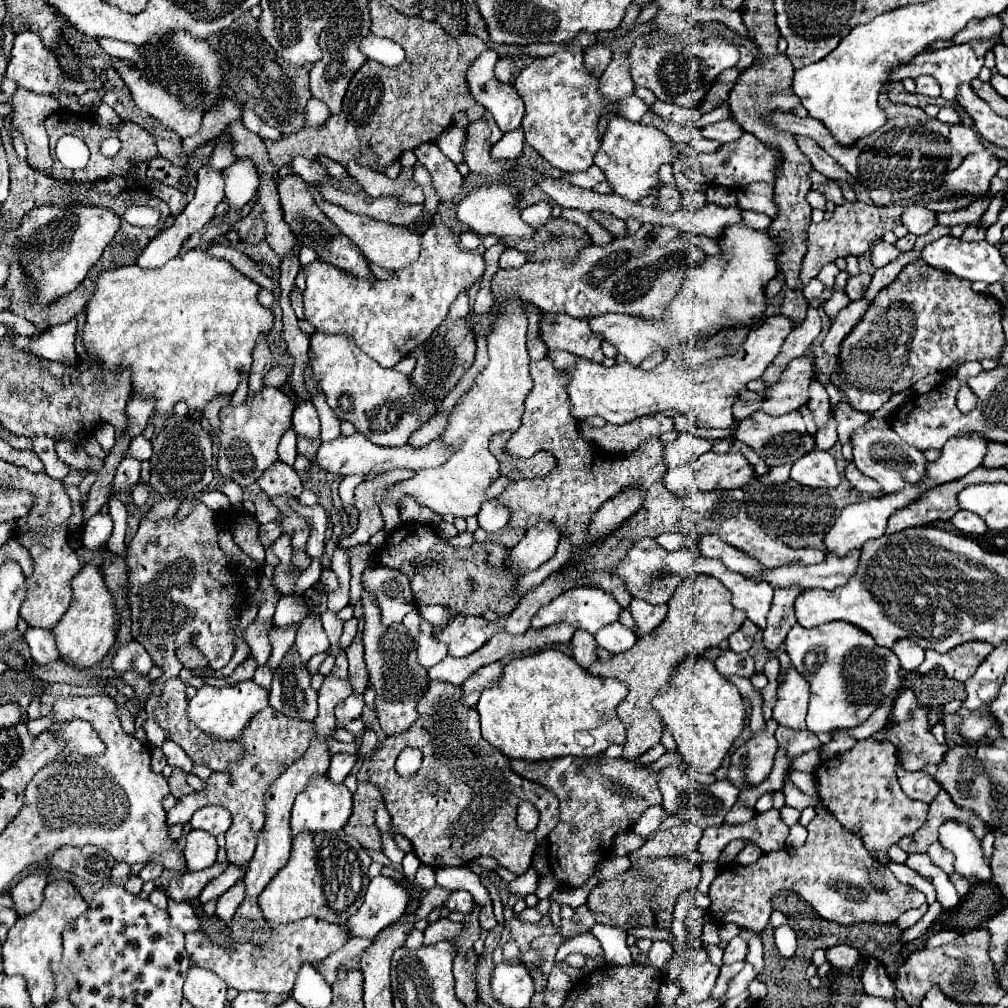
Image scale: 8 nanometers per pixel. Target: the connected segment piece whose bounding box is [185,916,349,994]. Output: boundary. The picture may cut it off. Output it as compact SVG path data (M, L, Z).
M305 918L291 924L275 924L267 922L263 932L245 930L243 922L229 922L229 944L219 946L209 940L203 932L191 932L185 934L187 952L191 956L191 962L195 966L207 968L215 972L229 988L235 988L239 992L247 990L261 990L261 992L291 992L297 972L303 964L313 964L315 960L327 958L331 952L339 950L347 940L349 932L339 924L329 924L317 918Z

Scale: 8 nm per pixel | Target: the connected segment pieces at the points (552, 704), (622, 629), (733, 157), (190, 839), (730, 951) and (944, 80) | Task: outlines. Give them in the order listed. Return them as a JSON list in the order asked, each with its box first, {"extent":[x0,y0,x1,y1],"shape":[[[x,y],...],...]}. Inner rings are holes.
[{"extent":[477,650,625,762],"shape":[[[539,650],[509,662],[499,684],[481,694],[477,702],[481,732],[509,758],[537,762],[561,756],[595,756],[611,744],[625,742],[625,726],[615,712],[625,694],[623,682],[589,674],[561,650]]]},{"extent":[595,622,637,654],"shape":[[[613,622],[613,624],[605,626],[605,628],[601,628],[595,634],[595,638],[597,638],[597,644],[601,648],[609,650],[611,654],[621,654],[621,652],[633,648],[635,642],[637,642],[635,632],[629,630],[627,626],[623,626],[621,622]]]},{"extent":[701,132,783,190],"shape":[[[743,132],[743,136],[739,140],[719,146],[719,150],[715,154],[703,156],[701,168],[703,168],[703,174],[707,176],[707,180],[711,184],[723,186],[723,188],[729,188],[729,190],[737,190],[737,188],[743,188],[751,182],[775,184],[775,170],[781,164],[781,160],[783,160],[783,154],[779,150],[769,148],[759,138],[755,138],[753,134]]]},{"extent":[185,830,217,872],"shape":[[[191,830],[187,834],[187,844],[185,844],[185,858],[187,858],[187,868],[191,872],[203,870],[215,864],[217,858],[217,840],[209,832],[203,830]]]},{"extent":[723,936,747,964],"shape":[[[735,936],[727,944],[727,948],[723,950],[723,964],[733,964],[737,960],[745,960],[745,956],[747,956],[747,944],[745,944],[743,938]]]},{"extent":[891,36,1003,127],"shape":[[[997,36],[997,38],[987,38],[987,40],[971,40],[971,42],[965,42],[965,44],[959,44],[959,46],[949,46],[949,48],[943,48],[943,50],[925,50],[925,54],[917,54],[917,58],[913,58],[913,62],[907,62],[905,66],[901,66],[901,70],[897,70],[897,74],[893,74],[891,82],[903,82],[905,78],[917,78],[921,74],[929,74],[933,76],[935,80],[939,80],[941,84],[941,96],[951,102],[954,108],[960,113],[961,123],[964,126],[971,127],[974,120],[965,112],[961,112],[955,96],[957,96],[957,86],[961,82],[971,82],[973,78],[977,78],[981,66],[983,66],[983,58],[989,50],[993,50],[993,46],[1001,44],[1003,40]]]}]

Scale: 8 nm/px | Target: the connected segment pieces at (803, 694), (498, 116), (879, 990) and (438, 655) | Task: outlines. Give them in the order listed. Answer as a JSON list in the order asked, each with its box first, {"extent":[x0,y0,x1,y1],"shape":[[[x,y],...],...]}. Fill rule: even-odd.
[{"extent":[773,668,809,730],"shape":[[[795,668],[787,672],[785,682],[777,688],[777,706],[773,708],[773,718],[793,730],[805,730],[805,714],[809,702],[809,684]]]},{"extent":[467,50,525,132],"shape":[[[485,50],[479,54],[467,70],[467,88],[471,96],[493,114],[497,126],[503,132],[509,132],[521,126],[525,108],[517,90],[513,90],[513,84],[499,82],[493,74],[497,60],[499,54],[495,50]]]},{"extent":[863,958,895,1000],"shape":[[[873,958],[865,960],[865,970],[863,970],[863,986],[865,986],[865,992],[867,994],[873,994],[873,996],[879,996],[879,998],[889,998],[889,1000],[895,1000],[895,986],[893,982],[889,980],[885,968],[875,962]]]},{"extent":[417,634,447,670],"shape":[[[421,634],[417,638],[417,662],[425,670],[429,670],[437,662],[441,662],[445,656],[447,656],[447,646],[441,644],[441,642],[437,642],[433,636]]]}]

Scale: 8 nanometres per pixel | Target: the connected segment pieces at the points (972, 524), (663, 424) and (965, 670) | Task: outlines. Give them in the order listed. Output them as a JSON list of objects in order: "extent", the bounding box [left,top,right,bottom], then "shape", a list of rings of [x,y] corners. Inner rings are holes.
[{"extent":[951,510,987,536],"shape":[[[959,510],[953,518],[951,518],[951,524],[963,532],[963,534],[973,534],[973,536],[979,536],[979,534],[985,534],[987,532],[987,524],[973,512],[967,512],[967,510]]]},{"extent":[579,414,673,452],"shape":[[[663,414],[641,416],[641,418],[621,424],[621,426],[609,424],[609,422],[603,428],[591,428],[585,422],[579,424],[579,434],[585,440],[595,442],[597,446],[601,446],[607,452],[631,452],[641,442],[645,442],[653,436],[661,436],[663,432],[671,432],[671,430],[673,430],[673,420]]]},{"extent":[919,642,993,682],"shape":[[[965,642],[953,648],[949,654],[937,654],[933,650],[927,650],[925,662],[923,666],[919,666],[919,672],[929,672],[935,666],[941,666],[949,678],[965,682],[975,674],[977,666],[991,650],[993,646],[989,646],[987,642]]]}]

